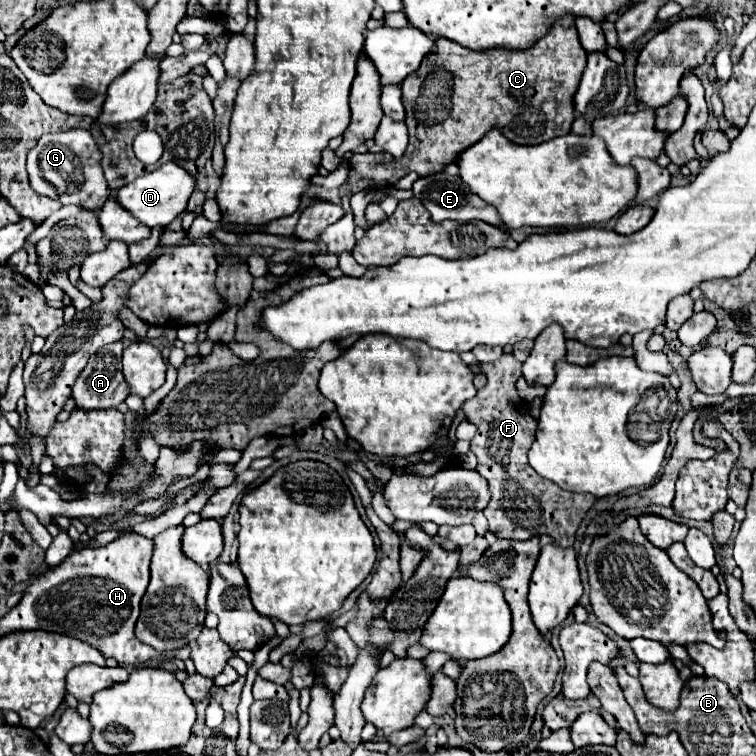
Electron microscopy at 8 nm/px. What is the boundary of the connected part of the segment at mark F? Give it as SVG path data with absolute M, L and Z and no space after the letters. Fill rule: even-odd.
M502 354L496 362L472 364L470 370L474 374L484 372L486 376L486 386L480 388L478 394L462 406L462 410L466 420L474 422L478 428L474 440L470 442L470 450L478 458L476 470L490 484L492 498L484 508L490 530L498 538L514 540L528 540L538 534L548 534L560 546L572 546L574 534L596 498L590 494L566 492L556 484L540 478L534 468L530 468L526 454L534 442L536 420L528 414L524 400L516 392L516 382L522 376L522 362L518 362L514 354ZM510 480L518 486L504 486Z

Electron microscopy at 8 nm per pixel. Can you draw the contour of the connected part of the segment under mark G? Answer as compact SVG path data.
M66 130L44 134L38 144L28 152L28 180L34 192L58 200L60 204L80 204L90 210L102 208L110 198L106 178L100 168L100 150L88 130Z

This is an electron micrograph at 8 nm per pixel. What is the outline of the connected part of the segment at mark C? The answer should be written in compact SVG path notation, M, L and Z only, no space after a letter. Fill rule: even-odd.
M564 14L554 20L548 32L526 50L490 48L476 52L446 38L438 38L434 46L436 52L430 52L430 56L422 60L418 72L410 74L400 84L410 140L396 166L406 172L394 172L394 156L386 152L374 154L376 160L364 168L362 152L358 152L348 162L350 176L340 190L340 196L346 190L380 190L384 184L396 184L408 172L418 172L418 176L440 172L492 128L502 128L504 136L516 144L540 144L570 132L576 118L574 92L582 80L588 56L578 40L574 14ZM434 68L442 68L442 72L450 76L450 98L442 98L440 102L444 106L440 108L436 100L424 98L426 76L430 76Z

